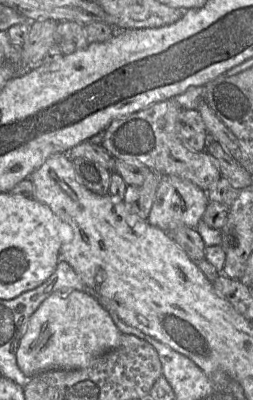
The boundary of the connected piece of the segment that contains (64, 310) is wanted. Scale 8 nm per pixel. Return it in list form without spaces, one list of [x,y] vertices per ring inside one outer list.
[[[79,290],[57,291],[31,316],[16,351],[17,364],[28,378],[49,370],[83,369],[115,348],[121,335],[108,311],[95,298]]]

